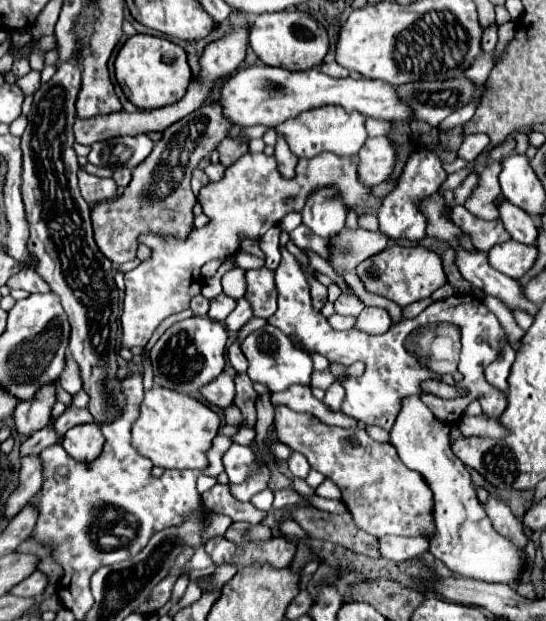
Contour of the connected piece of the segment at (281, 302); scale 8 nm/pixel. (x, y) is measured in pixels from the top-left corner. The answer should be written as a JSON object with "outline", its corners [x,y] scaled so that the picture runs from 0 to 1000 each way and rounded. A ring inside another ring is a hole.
{"outline":[[[513,399],[513,409],[516,419],[502,438],[509,499],[502,509],[491,512],[491,522],[513,528],[524,541],[538,544],[553,564],[593,573],[604,586],[623,586],[630,593],[656,580],[670,586],[670,596],[659,609],[637,602],[623,605],[623,615],[634,628],[634,641],[623,654],[626,667],[645,670],[670,686],[696,686],[714,696],[736,660],[736,647],[747,638],[766,638],[791,660],[791,667],[821,686],[842,683],[850,660],[868,641],[879,641],[883,660],[894,670],[916,670],[923,663],[927,634],[890,612],[886,596],[908,580],[908,570],[919,560],[919,546],[929,544],[912,512],[886,493],[883,483],[864,473],[832,473],[817,483],[788,490],[773,506],[755,515],[740,512],[729,522],[718,522],[711,535],[692,541],[678,541],[656,528],[619,535],[586,502],[571,502],[568,457],[542,412],[535,412],[524,399]],[[835,548],[842,548],[846,554],[839,573],[813,573],[791,560],[791,554],[835,554]],[[777,612],[817,615],[824,622],[850,625],[857,634],[824,644],[806,641],[799,634],[777,631]]]}

